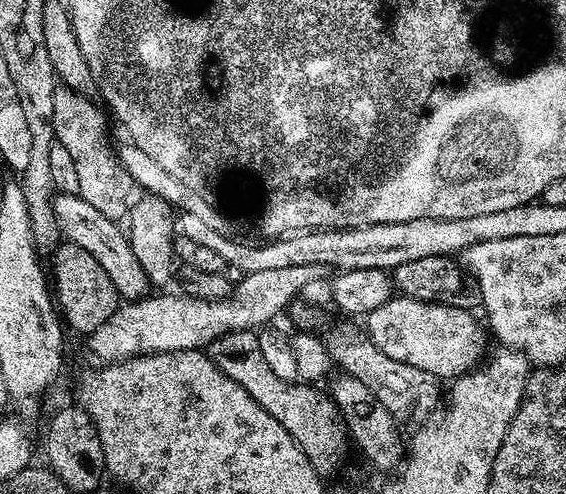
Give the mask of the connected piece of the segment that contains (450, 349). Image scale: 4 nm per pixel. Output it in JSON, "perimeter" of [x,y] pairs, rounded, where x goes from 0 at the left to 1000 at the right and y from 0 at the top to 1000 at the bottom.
{"perimeter":[[[691,601],[678,609],[678,617],[645,632],[643,670],[671,715],[686,715],[686,723],[714,731],[714,739],[735,739],[735,747],[756,753],[769,769],[799,771],[825,751],[836,751],[860,717],[860,664],[845,656],[834,632],[809,619],[802,613]]]}

